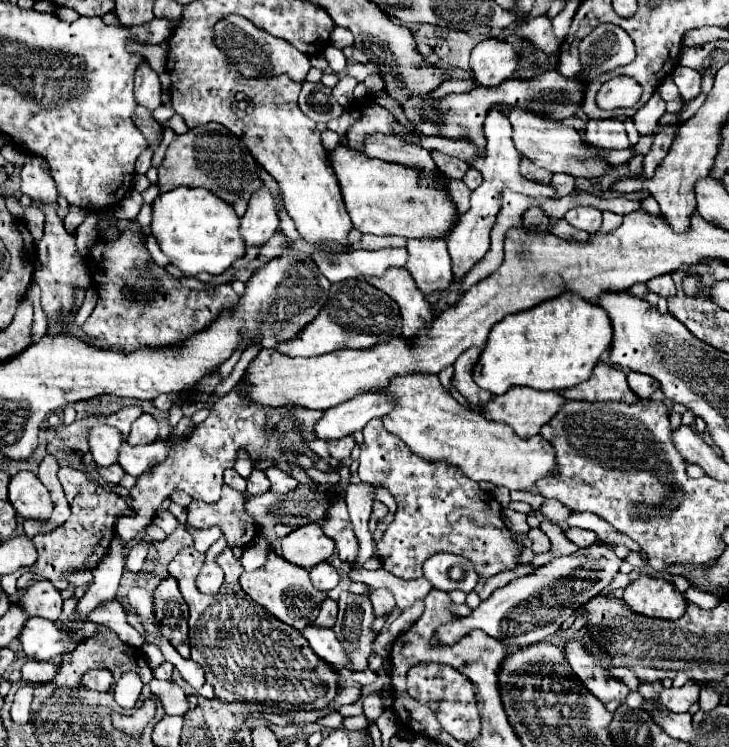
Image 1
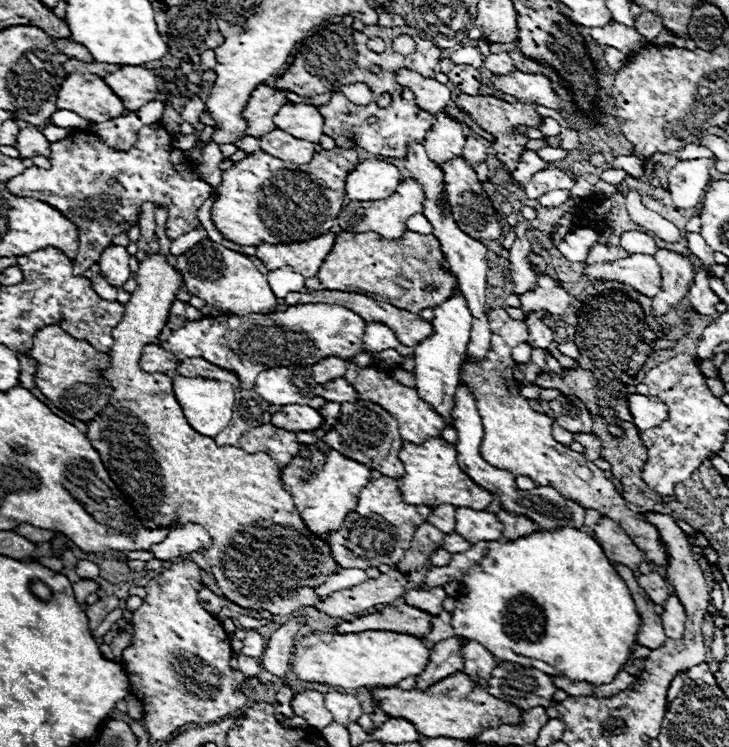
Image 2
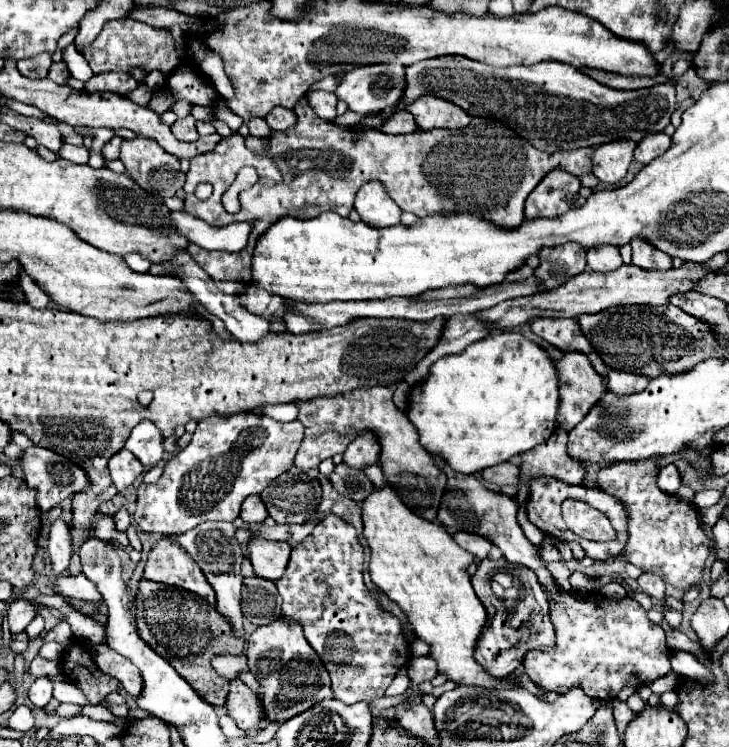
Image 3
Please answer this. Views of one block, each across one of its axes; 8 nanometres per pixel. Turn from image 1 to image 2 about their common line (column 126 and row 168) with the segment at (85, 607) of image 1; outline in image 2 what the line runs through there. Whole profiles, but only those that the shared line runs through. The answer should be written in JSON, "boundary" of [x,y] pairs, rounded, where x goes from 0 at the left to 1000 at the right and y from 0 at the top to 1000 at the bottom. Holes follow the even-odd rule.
{"boundary":[[[752,225],[752,228],[735,230],[727,238],[727,244],[719,249],[719,257],[724,265],[735,268],[754,254],[782,254],[785,246],[787,246],[787,241],[779,233],[774,233],[765,225]]]}

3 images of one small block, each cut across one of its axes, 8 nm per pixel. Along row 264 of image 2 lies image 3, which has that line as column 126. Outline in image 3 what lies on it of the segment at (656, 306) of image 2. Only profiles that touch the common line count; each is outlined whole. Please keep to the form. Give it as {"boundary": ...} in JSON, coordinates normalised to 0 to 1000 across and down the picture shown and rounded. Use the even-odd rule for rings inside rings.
{"boundary":[[[145,862],[132,865],[126,873],[126,881],[132,886],[132,894],[140,897],[143,902],[159,908],[176,929],[181,929],[184,934],[192,932],[195,908],[192,908],[192,897],[187,897],[187,892],[181,886],[176,886],[170,878],[165,878]]]}

